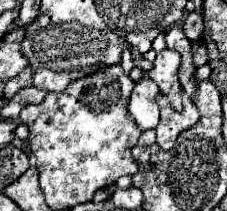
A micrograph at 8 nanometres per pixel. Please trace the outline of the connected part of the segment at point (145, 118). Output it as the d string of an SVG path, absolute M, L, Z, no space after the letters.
M144 73L144 79L140 83L136 83L136 87L132 91L128 111L142 131L156 129L160 123L160 109L156 105L158 93L160 93L158 85L152 79L148 79L146 73Z

